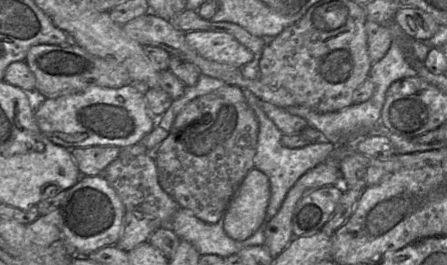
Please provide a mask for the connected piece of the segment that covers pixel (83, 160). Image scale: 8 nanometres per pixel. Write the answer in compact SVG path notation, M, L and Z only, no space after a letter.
M88 146L71 150L81 176L99 176L121 153L117 146Z

